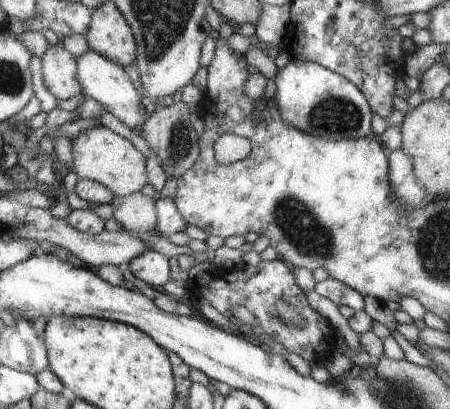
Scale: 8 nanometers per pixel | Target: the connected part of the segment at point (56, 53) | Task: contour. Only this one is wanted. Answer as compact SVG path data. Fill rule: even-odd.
M61 43L50 45L40 58L45 87L57 100L71 99L83 93L82 84L77 81L76 57Z

